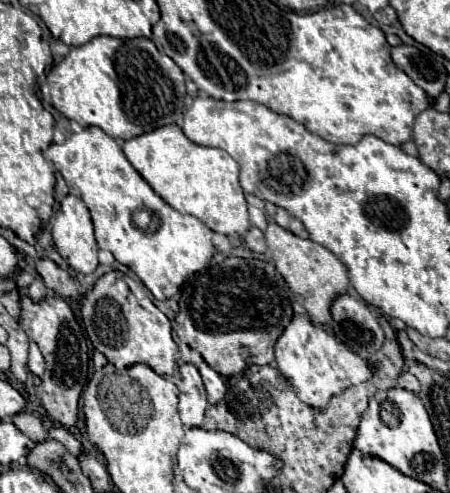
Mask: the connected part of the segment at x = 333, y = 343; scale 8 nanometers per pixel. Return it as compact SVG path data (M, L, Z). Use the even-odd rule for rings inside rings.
M295 314L291 324L279 336L275 344L275 358L281 374L291 382L299 400L319 412L329 406L329 400L335 394L345 392L349 386L367 382L375 374L375 368L365 358L349 350L335 336L329 336L323 326L315 326L301 314Z

